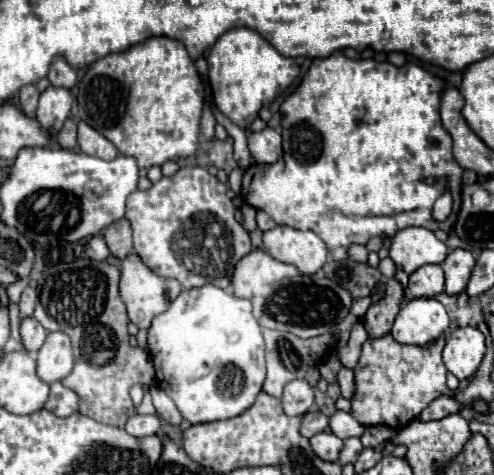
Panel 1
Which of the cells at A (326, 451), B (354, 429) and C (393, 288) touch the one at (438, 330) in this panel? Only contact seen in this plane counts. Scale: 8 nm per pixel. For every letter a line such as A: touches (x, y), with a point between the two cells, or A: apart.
A: apart
B: apart
C: touches (397, 313)

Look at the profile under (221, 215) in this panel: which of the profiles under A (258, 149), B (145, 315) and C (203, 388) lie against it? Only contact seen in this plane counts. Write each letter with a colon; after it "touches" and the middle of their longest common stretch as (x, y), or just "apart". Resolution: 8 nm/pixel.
A: apart
B: touches (156, 272)
C: touches (204, 284)

